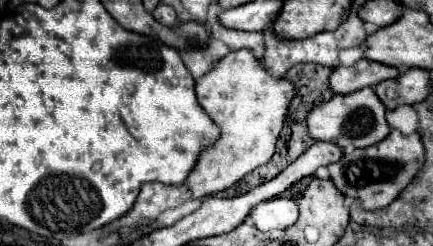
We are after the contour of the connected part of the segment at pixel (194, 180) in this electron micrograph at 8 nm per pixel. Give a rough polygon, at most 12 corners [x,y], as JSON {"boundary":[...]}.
{"boundary":[[237,49],[197,79],[221,137],[183,183],[229,189],[271,161],[295,85]]}

